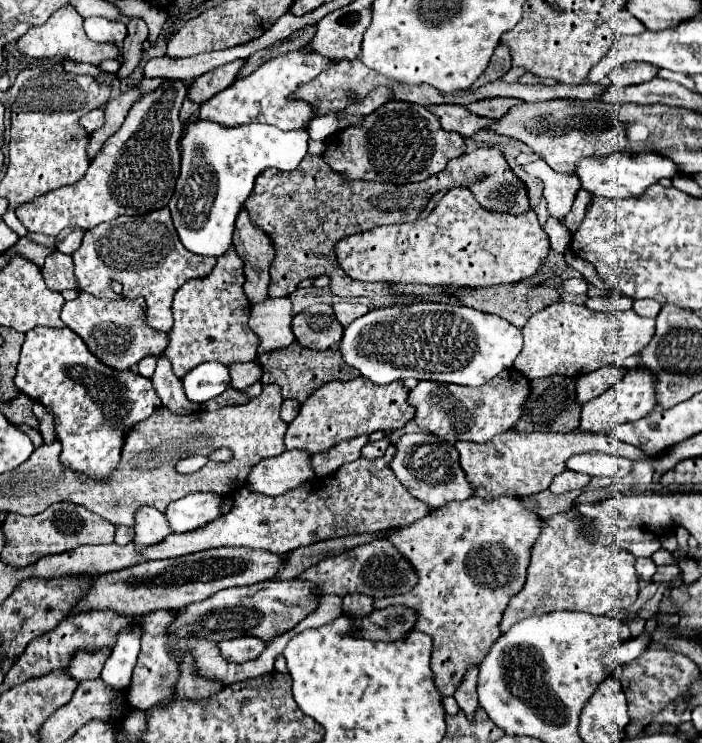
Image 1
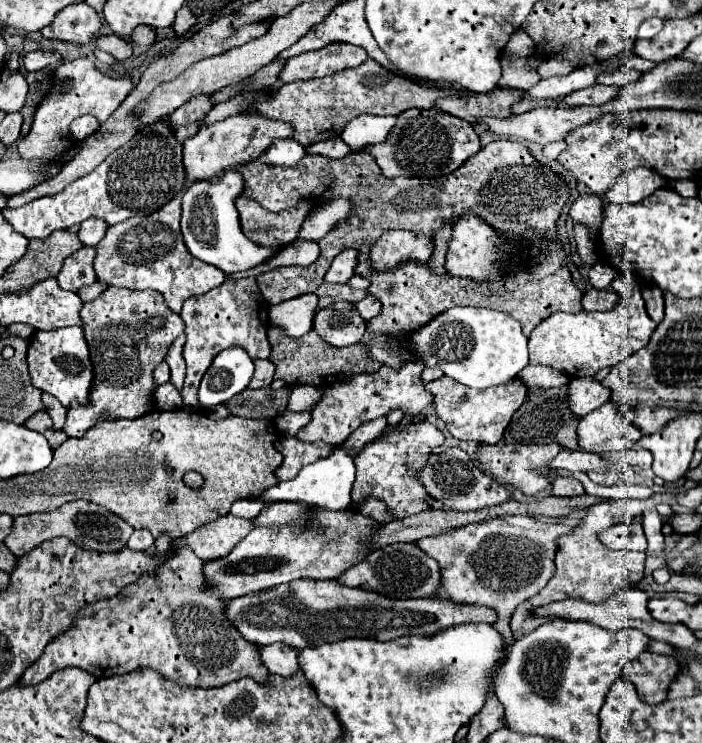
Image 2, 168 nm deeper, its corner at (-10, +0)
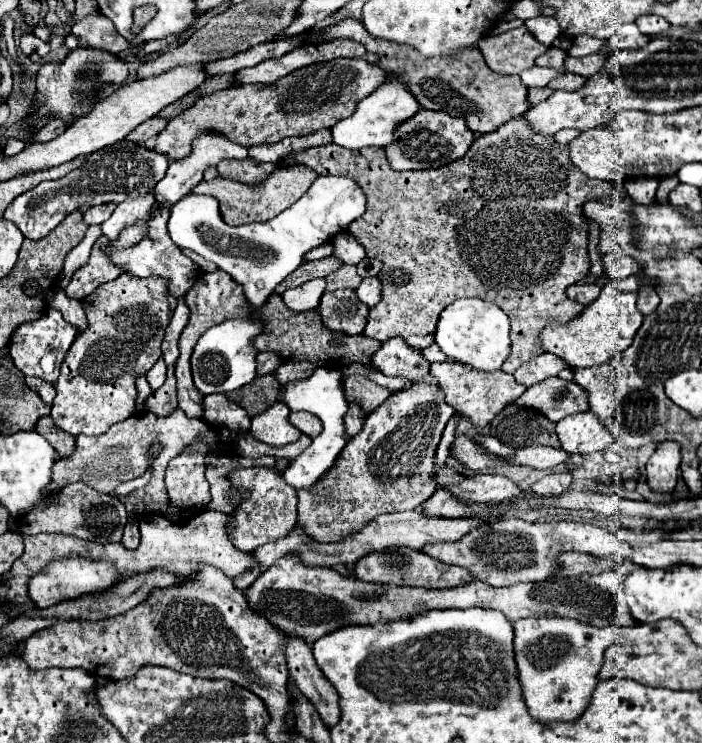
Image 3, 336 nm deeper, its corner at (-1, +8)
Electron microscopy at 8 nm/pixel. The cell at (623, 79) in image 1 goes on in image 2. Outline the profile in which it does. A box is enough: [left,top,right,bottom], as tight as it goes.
[599,67,641,87]

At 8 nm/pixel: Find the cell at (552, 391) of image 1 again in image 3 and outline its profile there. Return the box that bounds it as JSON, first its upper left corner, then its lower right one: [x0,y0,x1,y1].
[490,407,560,449]

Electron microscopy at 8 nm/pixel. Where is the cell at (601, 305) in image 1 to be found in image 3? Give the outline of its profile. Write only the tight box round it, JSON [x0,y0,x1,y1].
[566,283,600,305]

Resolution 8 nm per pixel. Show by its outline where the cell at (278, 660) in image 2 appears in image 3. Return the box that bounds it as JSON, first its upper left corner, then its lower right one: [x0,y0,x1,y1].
[286,637,340,727]

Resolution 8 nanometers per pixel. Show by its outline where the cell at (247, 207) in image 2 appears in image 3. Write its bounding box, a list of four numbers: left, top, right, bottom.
[192,165,316,225]

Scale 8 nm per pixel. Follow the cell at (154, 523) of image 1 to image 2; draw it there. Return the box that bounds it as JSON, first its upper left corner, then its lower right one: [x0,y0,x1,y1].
[19,533,269,687]

